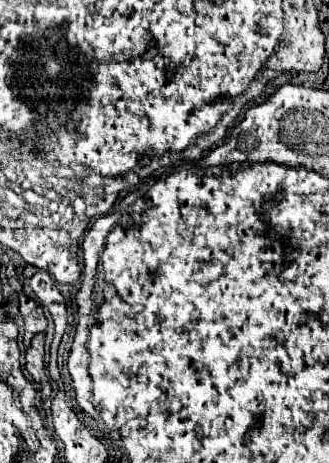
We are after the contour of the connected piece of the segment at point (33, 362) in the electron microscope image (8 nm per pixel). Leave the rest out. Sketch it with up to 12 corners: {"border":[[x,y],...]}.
{"border":[[44,334],[26,352],[26,370],[34,382],[48,382],[44,370]]}

